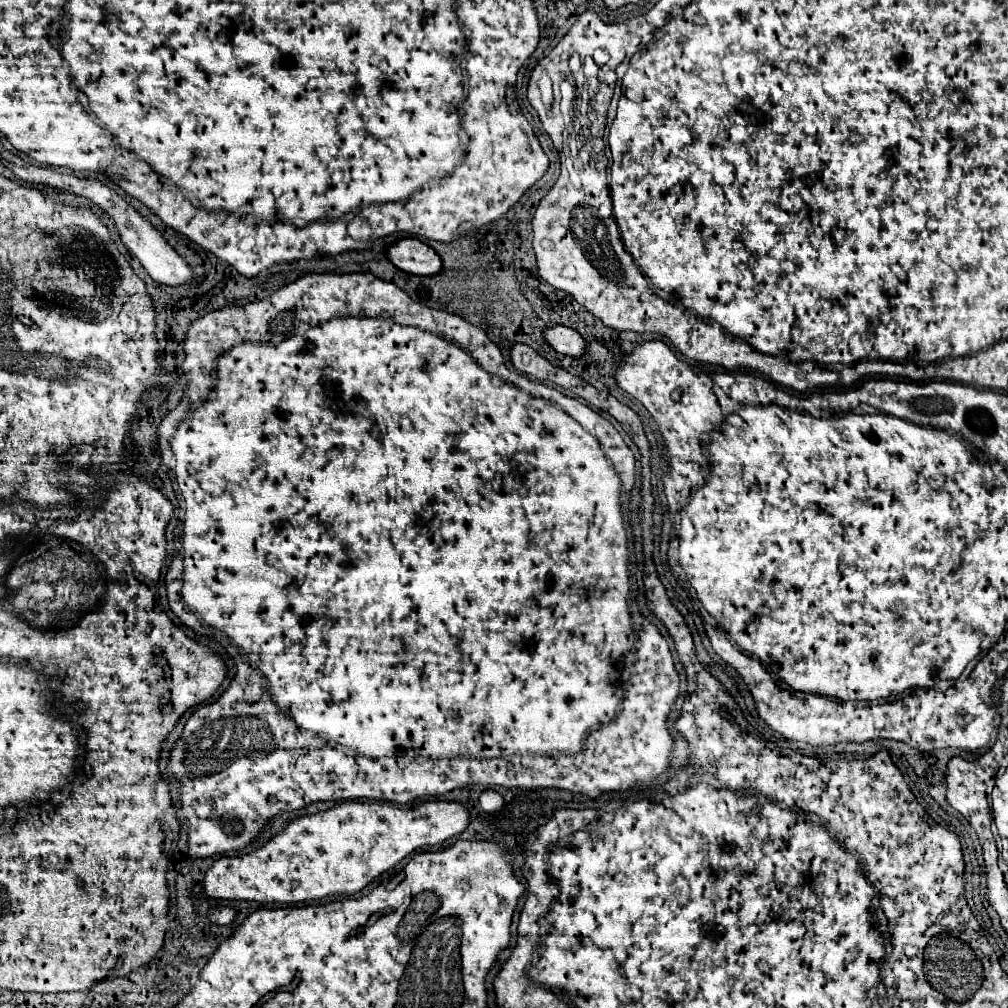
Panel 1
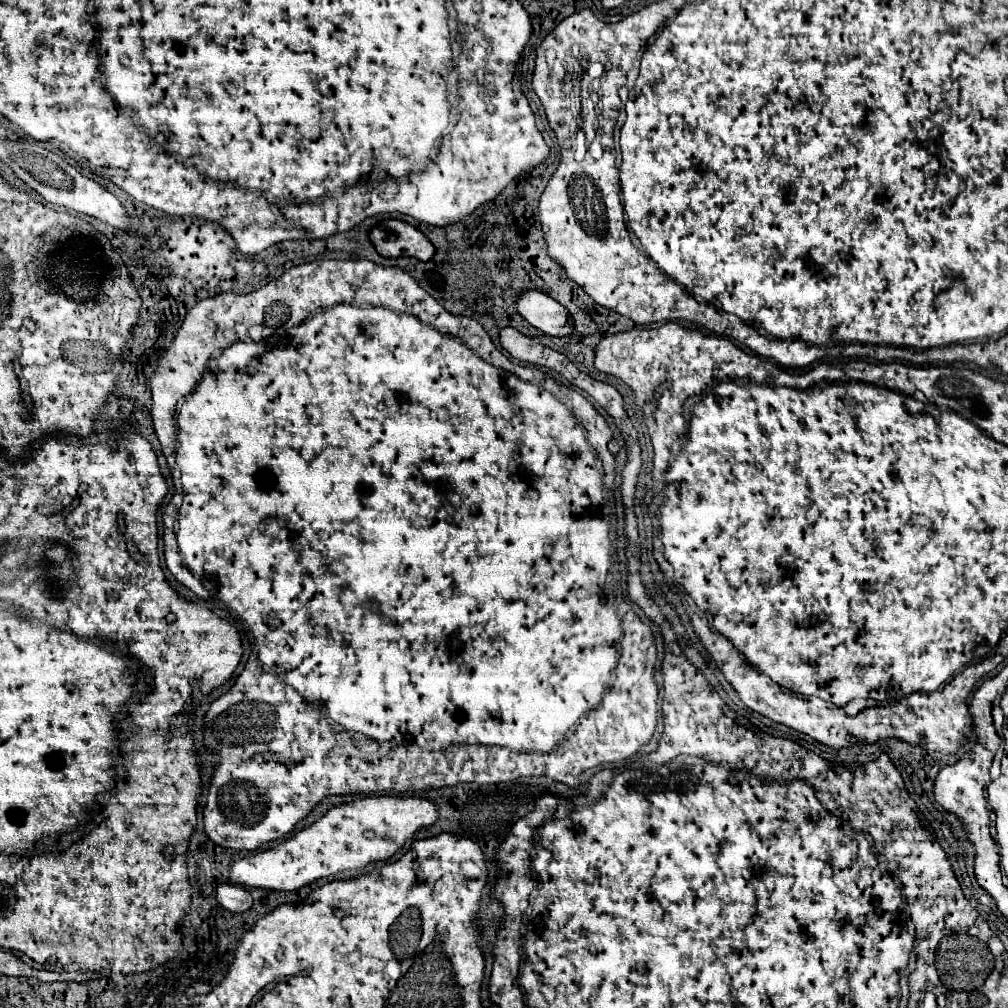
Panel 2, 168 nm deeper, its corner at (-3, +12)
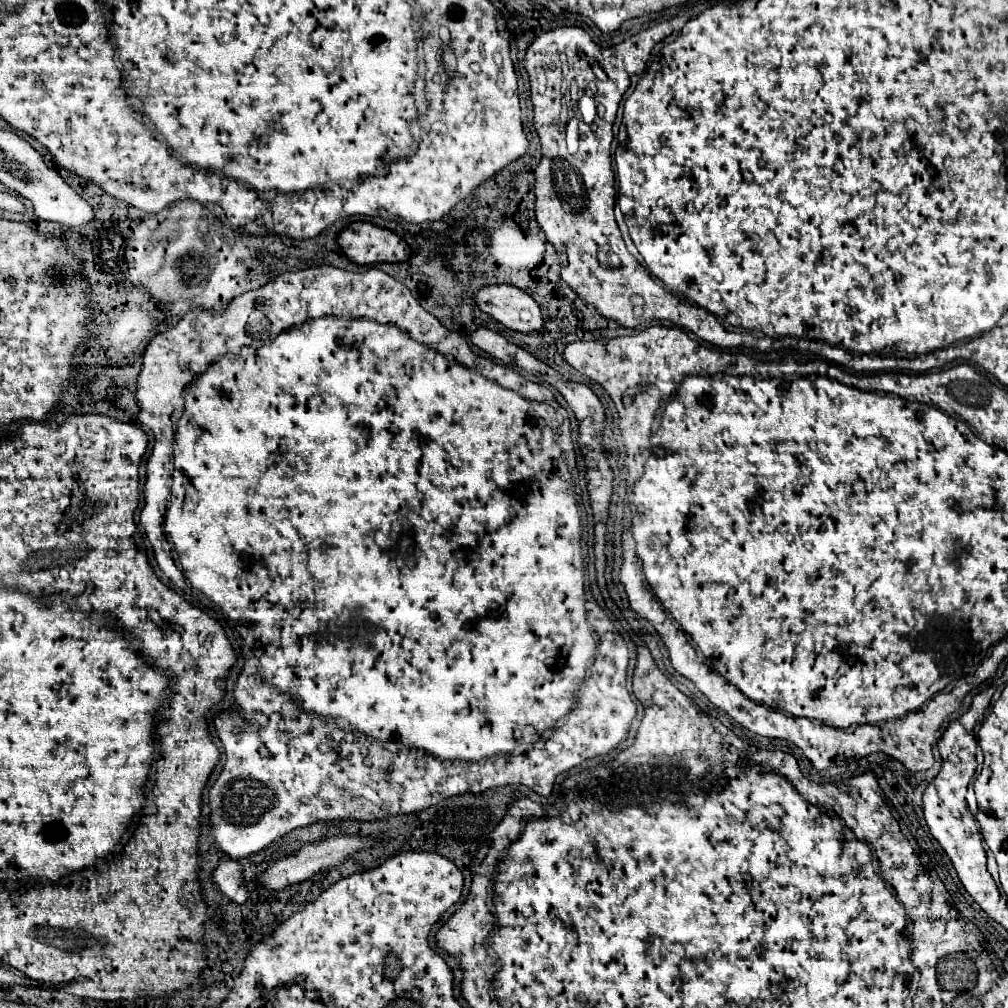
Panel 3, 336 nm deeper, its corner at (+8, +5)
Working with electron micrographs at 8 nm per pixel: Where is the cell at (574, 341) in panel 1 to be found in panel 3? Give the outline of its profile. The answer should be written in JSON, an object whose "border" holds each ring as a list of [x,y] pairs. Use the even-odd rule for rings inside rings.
{"border":[[[486,285],[474,293],[474,303],[512,331],[534,333],[544,325],[536,301],[514,285]]]}

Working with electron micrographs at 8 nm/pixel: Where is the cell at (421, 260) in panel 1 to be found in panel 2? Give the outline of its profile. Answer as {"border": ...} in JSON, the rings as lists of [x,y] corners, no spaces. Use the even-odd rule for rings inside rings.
{"border":[[[401,220],[379,222],[371,230],[371,242],[377,252],[387,258],[413,256],[417,260],[427,262],[435,254],[435,246],[427,240],[427,236],[415,226]]]}

